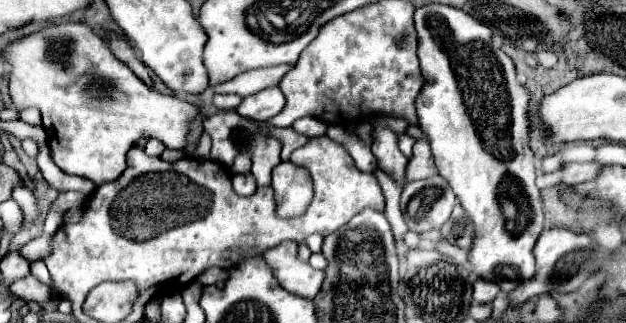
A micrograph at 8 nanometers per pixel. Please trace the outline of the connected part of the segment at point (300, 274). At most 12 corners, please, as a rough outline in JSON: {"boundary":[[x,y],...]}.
{"boundary":[[296,242],[264,252],[280,286],[312,300],[324,272],[298,258]]}

